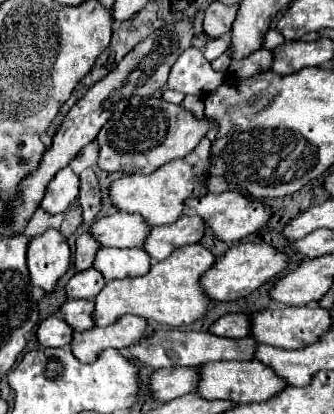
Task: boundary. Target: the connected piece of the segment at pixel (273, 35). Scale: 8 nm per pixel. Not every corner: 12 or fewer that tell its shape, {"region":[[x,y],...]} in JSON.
{"region":[[276,29],[264,37],[262,48],[273,50],[284,42]]}

